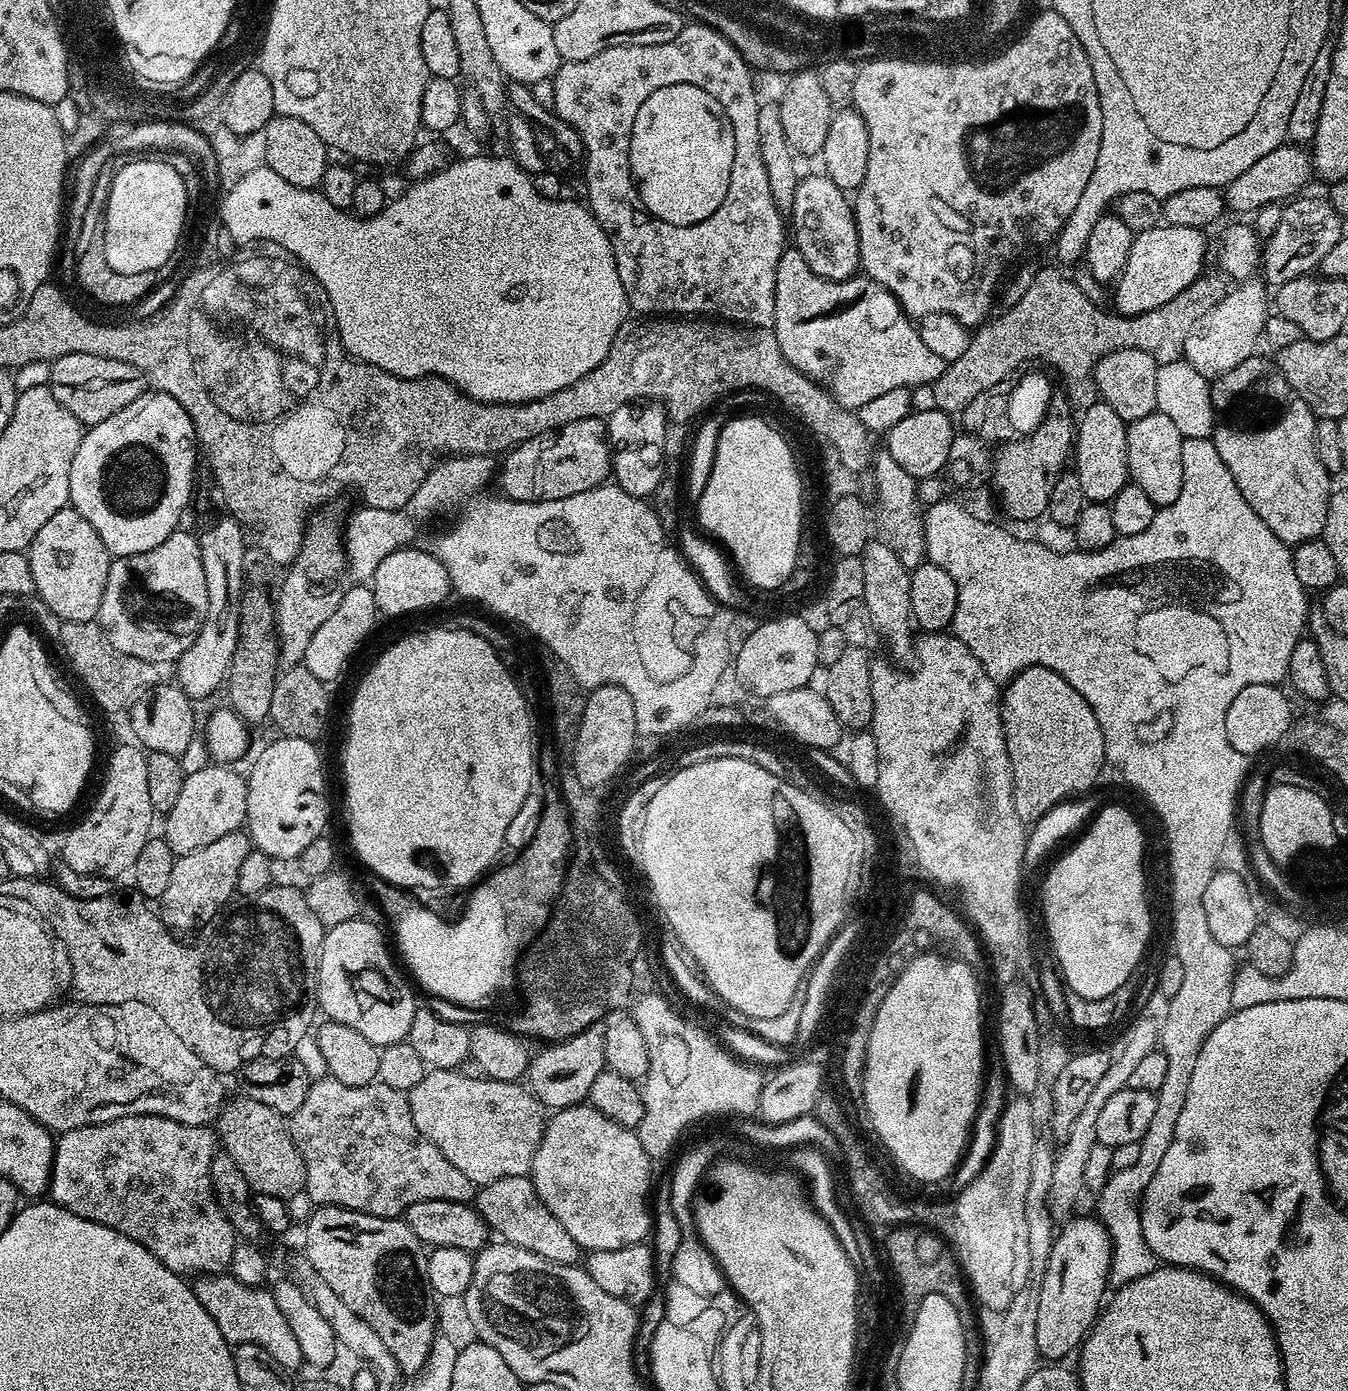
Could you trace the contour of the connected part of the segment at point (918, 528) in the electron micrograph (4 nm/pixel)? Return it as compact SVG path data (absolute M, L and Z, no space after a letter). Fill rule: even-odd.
M886 448L879 449L872 460L874 484L878 494L880 512L876 516L876 530L879 539L885 542L900 558L906 569L916 568L925 559L925 534L923 515L917 498L917 480L895 462Z

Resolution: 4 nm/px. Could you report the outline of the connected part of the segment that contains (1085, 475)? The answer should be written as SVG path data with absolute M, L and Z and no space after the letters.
M1103 402L1083 409L1079 416L1074 428L1074 470L1078 474L1078 482L1082 482L1082 494L1088 502L1111 502L1118 494L1118 490L1122 490L1122 486L1130 480L1126 458L1128 424L1122 418L1118 418L1118 414L1114 414L1114 410L1110 410L1110 406Z

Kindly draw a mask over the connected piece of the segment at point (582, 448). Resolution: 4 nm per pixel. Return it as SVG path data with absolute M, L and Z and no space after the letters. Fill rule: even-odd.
M582 418L511 449L503 457L504 465L498 468L499 491L518 502L570 498L570 494L582 494L582 490L596 488L612 476L612 454L605 421Z

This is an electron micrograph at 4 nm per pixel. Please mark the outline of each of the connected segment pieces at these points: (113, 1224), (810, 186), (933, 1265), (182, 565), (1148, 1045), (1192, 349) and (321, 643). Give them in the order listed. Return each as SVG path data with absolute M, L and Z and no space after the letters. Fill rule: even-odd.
M127 1116L126 1118L114 1118L110 1122L102 1122L94 1126L66 1130L55 1137L54 1143L56 1152L52 1155L52 1178L48 1181L47 1191L51 1203L70 1210L70 1214L78 1214L78 1218L86 1218L90 1222L110 1226L110 1230L118 1230L118 1234L126 1234L126 1238L146 1246L146 1250L150 1250L150 1254L154 1254L154 1258L158 1258L158 1262L165 1264L171 1272L179 1272L185 1278L193 1274L220 1274L227 1269L238 1237L228 1216L220 1209L220 1204L216 1201L215 1194L212 1193L212 1183L208 1177L210 1162L216 1157L218 1151L218 1136L211 1127L190 1126L182 1122L174 1122L165 1116Z
M808 176L796 185L796 197L790 213L790 232L796 235L794 246L806 258L806 266L827 280L848 280L860 268L860 235L856 229L856 214L849 197L828 176Z
M896 1226L889 1231L892 1232L888 1236L888 1260L892 1263L891 1275L903 1281L904 1292L908 1292L908 1296L926 1298L926 1294L942 1294L950 1298L950 1302L954 1302L958 1310L958 1318L962 1318L962 1326L972 1328L978 1316L977 1313L972 1312L973 1301L970 1299L965 1277L962 1275L962 1269L953 1249L945 1243L940 1247L938 1256L932 1260L924 1260L918 1254L918 1244L922 1238L928 1238L928 1231L929 1229L923 1226Z
M177 530L171 532L166 542L158 542L154 550L142 554L115 557L108 565L106 586L102 590L98 623L106 638L122 654L142 658L157 666L171 665L194 642L197 630L208 613L206 574L202 570L200 541L195 535Z
M1153 991L1139 1010L1136 1018L1123 1034L1116 1049L1111 1049L1112 1059L1109 1061L1107 1070L1103 1074L1101 1081L1094 1086L1093 1093L1089 1095L1082 1114L1078 1114L1077 1121L1070 1128L1070 1134L1064 1138L1060 1150L1055 1153L1054 1178L1052 1179L1052 1189L1048 1193L1048 1204L1051 1216L1055 1223L1063 1223L1069 1219L1081 1194L1085 1193L1085 1178L1083 1171L1086 1168L1087 1156L1093 1150L1093 1146L1098 1143L1097 1122L1099 1111L1106 1106L1106 1100L1118 1090L1127 1087L1130 1075L1134 1074L1134 1069L1147 1054L1150 1054L1160 1043L1162 1029L1169 1018L1169 1001L1164 995Z
M1257 278L1241 281L1225 293L1222 302L1210 310L1210 314L1202 314L1191 326L1184 339L1184 355L1186 362L1207 378L1215 378L1232 370L1240 362L1255 353L1258 338L1263 337L1265 324L1270 312L1270 292L1267 285Z
M360 582L349 587L345 591L342 602L338 602L338 607L334 609L334 614L318 626L314 632L314 638L310 638L310 646L306 646L303 667L314 674L314 678L325 682L333 682L344 672L344 667L352 660L352 655L360 648L360 643L372 632L372 627L376 624L378 609L374 602L374 594L367 583Z

